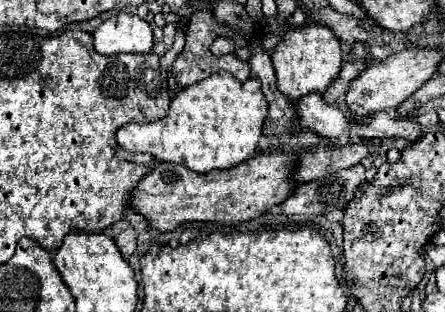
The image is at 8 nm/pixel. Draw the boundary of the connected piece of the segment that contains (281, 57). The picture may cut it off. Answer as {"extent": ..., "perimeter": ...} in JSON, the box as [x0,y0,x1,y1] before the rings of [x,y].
{"extent":[271,26,343,102],"perimeter":[[[309,26],[309,28],[295,28],[289,30],[275,52],[271,54],[271,62],[277,74],[279,90],[291,100],[297,102],[299,98],[317,92],[323,94],[327,86],[339,76],[343,66],[343,50],[337,36],[325,26]]]}

